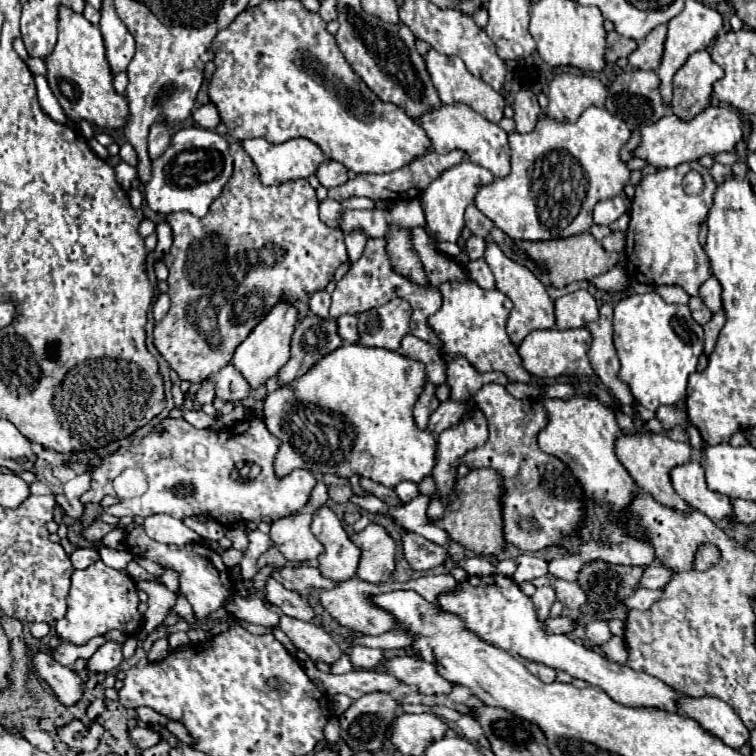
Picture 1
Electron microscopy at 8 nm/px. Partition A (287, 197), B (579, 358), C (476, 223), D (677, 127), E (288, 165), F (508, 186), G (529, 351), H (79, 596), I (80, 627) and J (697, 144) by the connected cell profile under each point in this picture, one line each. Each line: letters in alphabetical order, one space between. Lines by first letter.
A
B G
C
D J
E
F
H I

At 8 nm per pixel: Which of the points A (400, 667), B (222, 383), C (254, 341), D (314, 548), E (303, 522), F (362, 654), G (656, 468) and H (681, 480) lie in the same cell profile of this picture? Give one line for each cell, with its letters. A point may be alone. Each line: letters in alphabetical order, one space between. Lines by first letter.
A
B
C
D E
F
G
H

